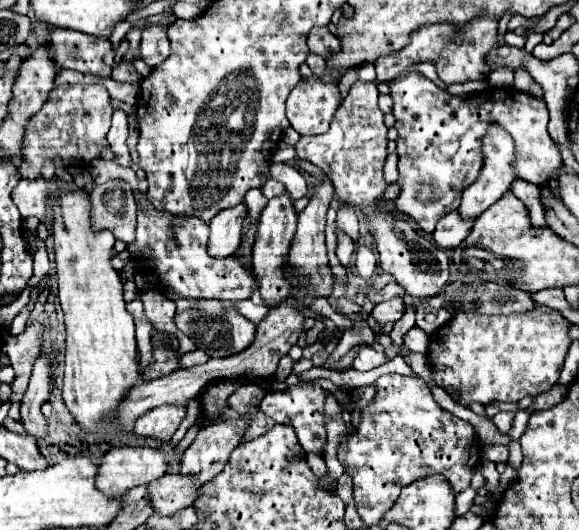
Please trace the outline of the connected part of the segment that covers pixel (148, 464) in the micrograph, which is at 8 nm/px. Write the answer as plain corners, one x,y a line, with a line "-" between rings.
118,447
110,449
100,467
96,485
102,493
122,497
128,489
148,485
166,473
164,453
152,447

